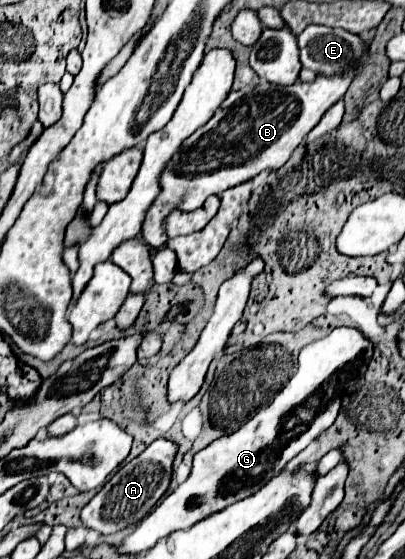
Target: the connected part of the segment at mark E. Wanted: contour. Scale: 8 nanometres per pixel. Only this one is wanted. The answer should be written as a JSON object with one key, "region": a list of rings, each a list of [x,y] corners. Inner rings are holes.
{"region":[[[321,24],[307,26],[299,36],[299,50],[301,50],[301,64],[303,68],[309,68],[323,76],[335,76],[349,70],[361,70],[361,60],[369,58],[369,46],[363,42],[363,38],[355,32],[343,30],[343,28],[329,28]]]}

